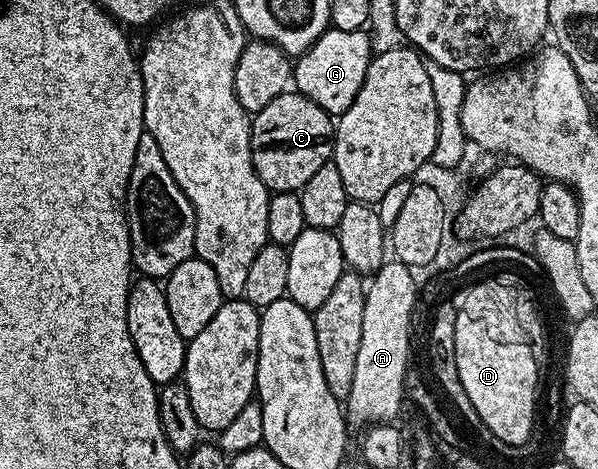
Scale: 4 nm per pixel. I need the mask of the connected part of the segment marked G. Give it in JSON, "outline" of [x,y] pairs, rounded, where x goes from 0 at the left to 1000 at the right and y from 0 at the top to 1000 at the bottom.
{"outline":[[[543,62],[540,75],[522,98],[493,124],[492,181],[507,207],[517,207],[532,228],[557,245],[577,241],[592,220],[612,151],[625,119],[620,77],[609,62],[599,66],[565,66]]]}

